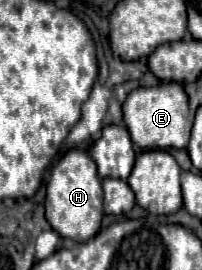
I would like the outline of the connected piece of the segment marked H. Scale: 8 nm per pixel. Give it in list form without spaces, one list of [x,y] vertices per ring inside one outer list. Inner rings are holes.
[[[74,148],[54,166],[46,186],[46,218],[64,238],[86,242],[96,236],[102,222],[102,180],[88,152]]]

